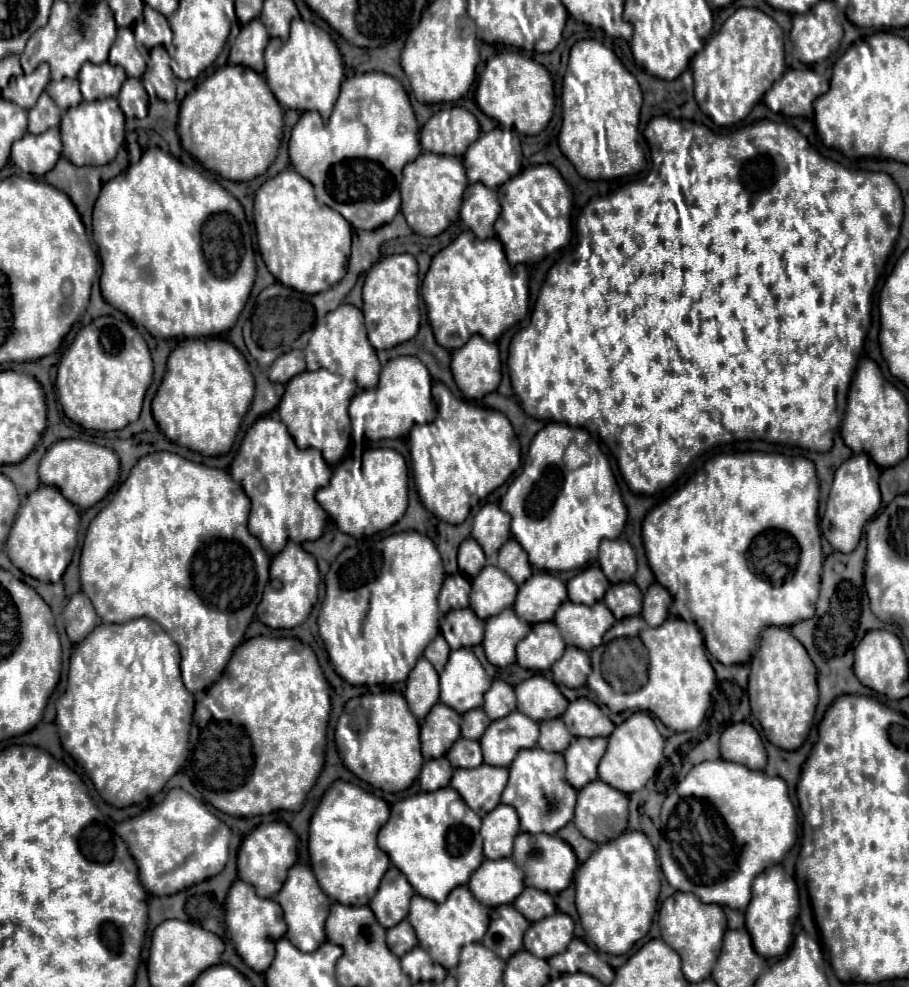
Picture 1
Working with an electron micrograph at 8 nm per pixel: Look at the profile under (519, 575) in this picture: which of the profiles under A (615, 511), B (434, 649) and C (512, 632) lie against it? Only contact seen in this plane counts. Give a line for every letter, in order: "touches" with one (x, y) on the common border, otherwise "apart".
A: touches (524, 551)
B: apart
C: apart

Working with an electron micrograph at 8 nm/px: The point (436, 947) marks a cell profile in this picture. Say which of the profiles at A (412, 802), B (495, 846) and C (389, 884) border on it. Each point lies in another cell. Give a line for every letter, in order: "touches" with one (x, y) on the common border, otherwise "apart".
A: touches (437, 901)
B: apart
C: touches (409, 905)

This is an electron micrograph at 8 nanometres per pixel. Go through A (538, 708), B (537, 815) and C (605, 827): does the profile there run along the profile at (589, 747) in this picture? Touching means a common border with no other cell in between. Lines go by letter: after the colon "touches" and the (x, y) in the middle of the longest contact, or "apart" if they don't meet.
A: apart
B: touches (565, 774)
C: touches (587, 783)

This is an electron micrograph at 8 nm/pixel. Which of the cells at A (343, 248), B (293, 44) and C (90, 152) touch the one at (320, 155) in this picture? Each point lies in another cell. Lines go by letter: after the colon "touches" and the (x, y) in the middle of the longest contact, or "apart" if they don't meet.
A: touches (318, 199)
B: touches (331, 107)
C: apart

